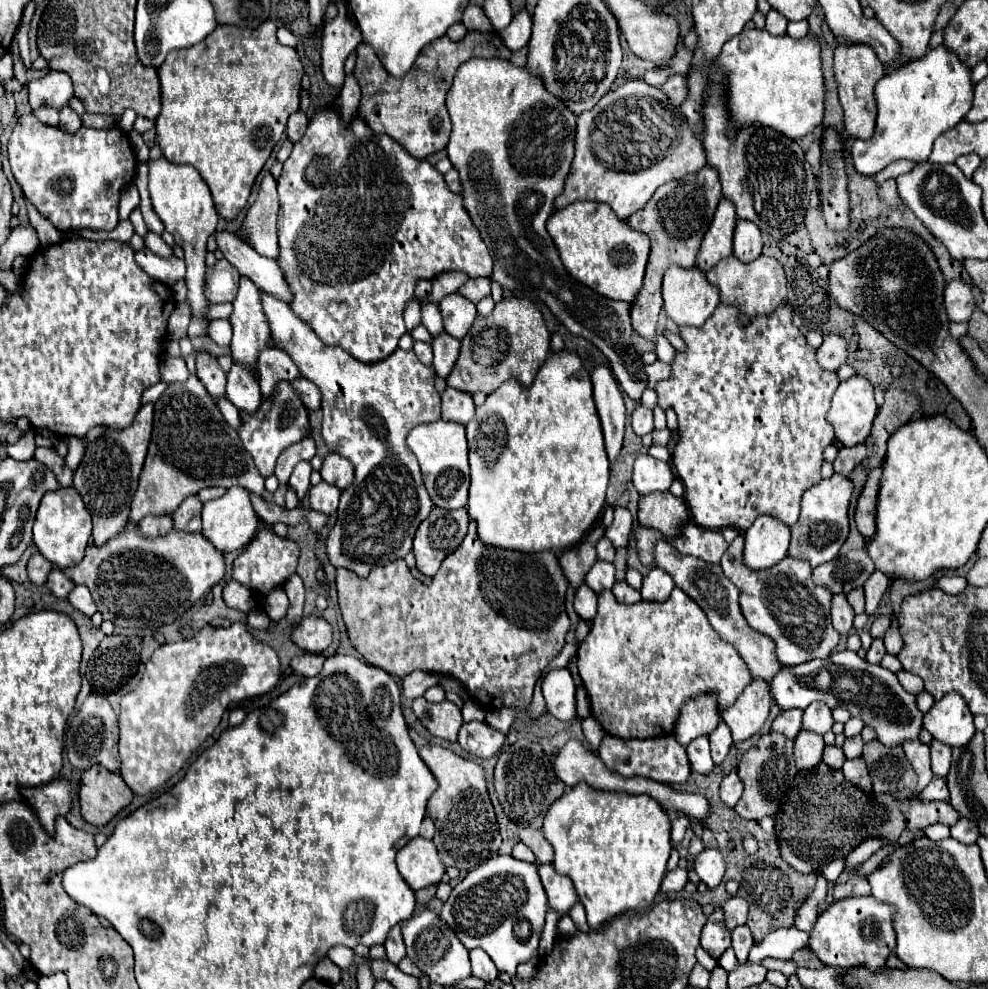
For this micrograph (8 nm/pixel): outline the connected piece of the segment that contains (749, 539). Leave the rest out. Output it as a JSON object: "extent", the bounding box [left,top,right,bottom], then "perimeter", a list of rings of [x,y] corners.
{"extent":[744,515,790,569],"perimeter":[[[760,515],[746,531],[744,563],[750,569],[766,569],[786,557],[790,543],[790,527],[772,519],[772,515]]]}

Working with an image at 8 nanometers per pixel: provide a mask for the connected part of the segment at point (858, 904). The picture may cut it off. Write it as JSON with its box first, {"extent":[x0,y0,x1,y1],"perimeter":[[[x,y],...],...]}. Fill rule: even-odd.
{"extent":[808,895,896,973],"perimeter":[[[872,895],[838,899],[828,909],[818,913],[814,929],[810,931],[808,947],[828,967],[844,971],[852,967],[866,967],[876,973],[886,965],[888,955],[896,947],[894,911],[896,909],[892,905],[880,903]]]}

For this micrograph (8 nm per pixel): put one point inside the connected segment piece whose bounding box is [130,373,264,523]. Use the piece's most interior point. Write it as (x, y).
(192, 446)

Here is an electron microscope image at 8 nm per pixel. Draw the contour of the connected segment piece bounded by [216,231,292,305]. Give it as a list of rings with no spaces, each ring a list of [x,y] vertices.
[[[220,231],[216,233],[216,239],[218,239],[218,249],[240,271],[240,275],[252,279],[260,291],[274,295],[288,305],[292,303],[292,291],[284,279],[284,273],[280,273],[276,259],[258,255],[252,247],[244,245],[232,233]]]

